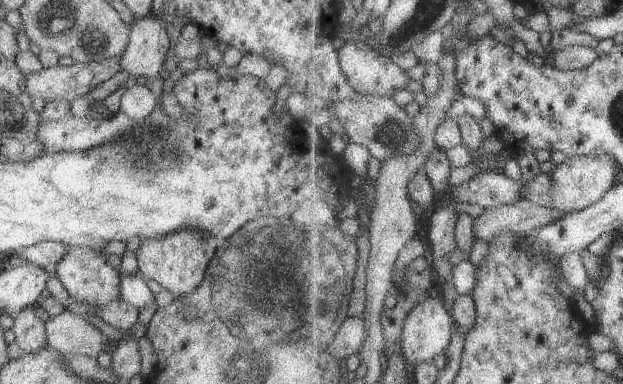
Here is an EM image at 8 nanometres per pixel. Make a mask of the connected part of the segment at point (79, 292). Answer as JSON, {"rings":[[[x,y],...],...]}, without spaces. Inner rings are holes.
{"rings":[[[71,247],[66,256],[54,267],[62,286],[71,300],[93,305],[105,305],[111,300],[122,299],[119,291],[121,274],[116,271],[96,250],[88,247]]]}

